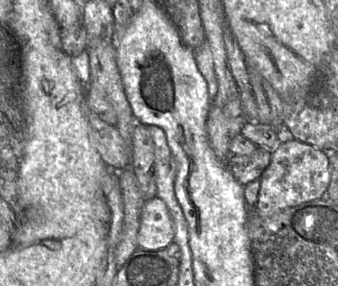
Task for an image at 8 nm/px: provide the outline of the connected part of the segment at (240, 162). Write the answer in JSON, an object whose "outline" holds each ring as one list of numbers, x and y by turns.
{"outline":[[257,147,248,155,230,155,227,166,234,178,243,186,259,179,271,161,271,153]]}

